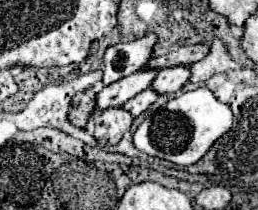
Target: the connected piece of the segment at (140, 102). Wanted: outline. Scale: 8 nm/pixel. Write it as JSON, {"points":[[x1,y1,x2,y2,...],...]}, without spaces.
{"points":[[144,89,142,93,138,93,134,99,130,99,128,103,124,103,122,107,126,109,126,111,130,111,134,117,138,117,140,113,144,113,154,101,158,99,158,93,154,93,154,89]]}

